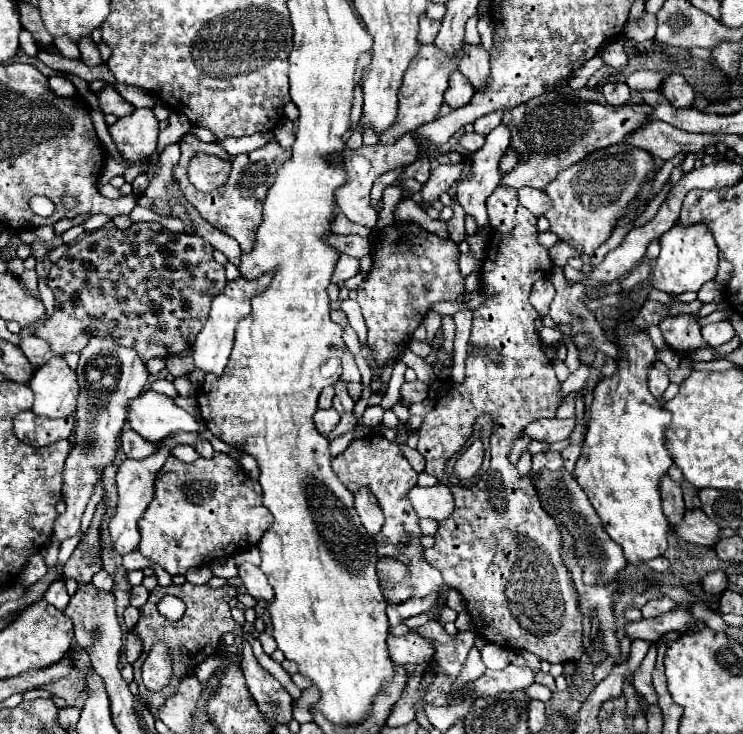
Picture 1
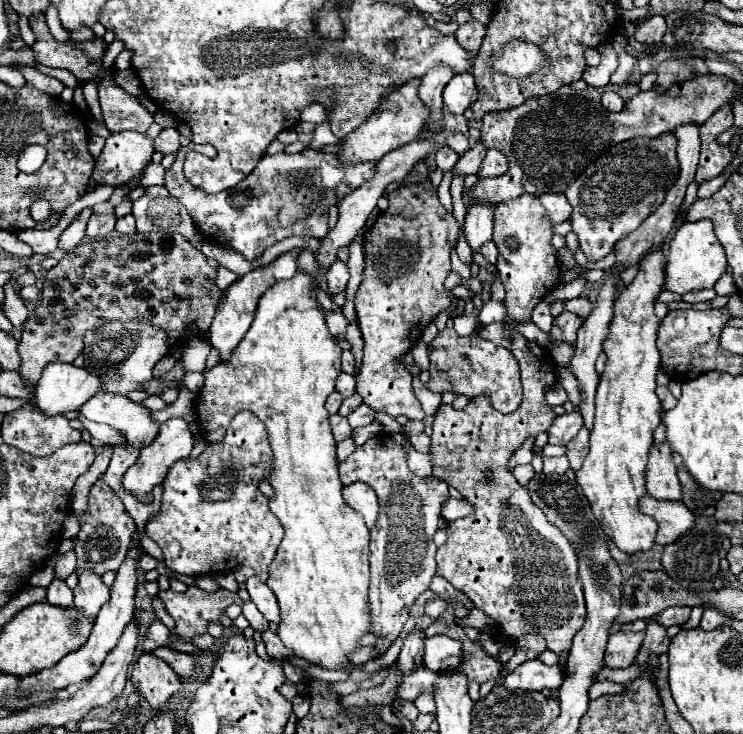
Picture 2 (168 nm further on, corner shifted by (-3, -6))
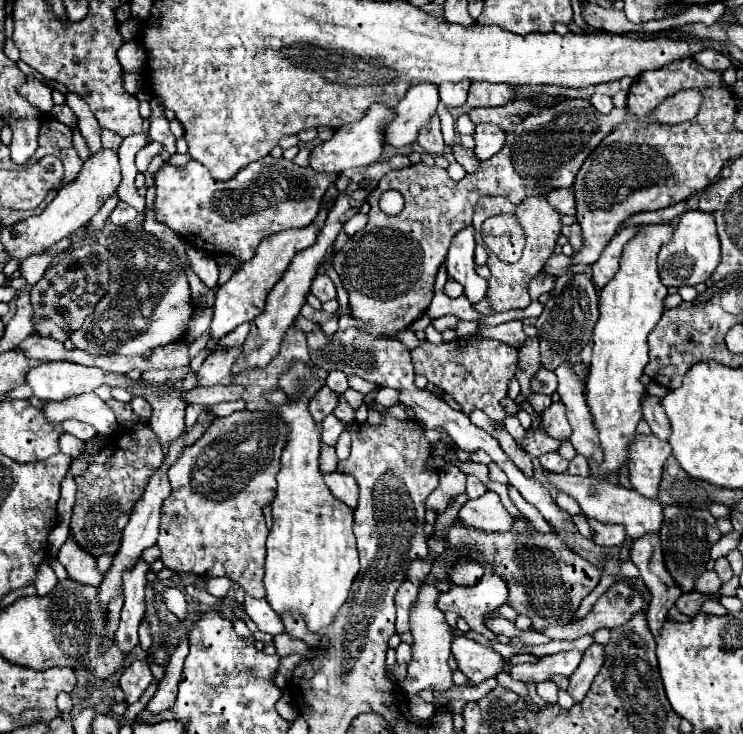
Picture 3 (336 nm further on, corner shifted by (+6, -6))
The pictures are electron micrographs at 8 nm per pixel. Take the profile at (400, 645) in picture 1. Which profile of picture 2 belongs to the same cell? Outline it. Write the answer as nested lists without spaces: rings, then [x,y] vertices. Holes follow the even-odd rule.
[[[431,636],[425,640],[423,662],[427,668],[439,672],[445,668],[457,668],[463,662],[463,646],[449,636]]]

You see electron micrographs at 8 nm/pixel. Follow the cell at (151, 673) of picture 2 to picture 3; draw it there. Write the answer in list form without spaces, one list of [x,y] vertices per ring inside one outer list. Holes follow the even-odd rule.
[[[134,660],[128,668],[124,668],[120,676],[120,688],[126,694],[126,702],[134,704],[142,696],[142,692],[150,686],[152,680],[154,676],[144,660]]]

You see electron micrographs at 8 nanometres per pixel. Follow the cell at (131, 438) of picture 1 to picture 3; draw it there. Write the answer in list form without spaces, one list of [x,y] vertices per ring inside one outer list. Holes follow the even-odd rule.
[[[64,420],[62,428],[64,428],[64,432],[68,432],[68,434],[72,434],[72,436],[84,440],[84,442],[96,438],[96,434],[98,434],[90,424],[84,424],[84,422],[78,422],[78,420]]]

